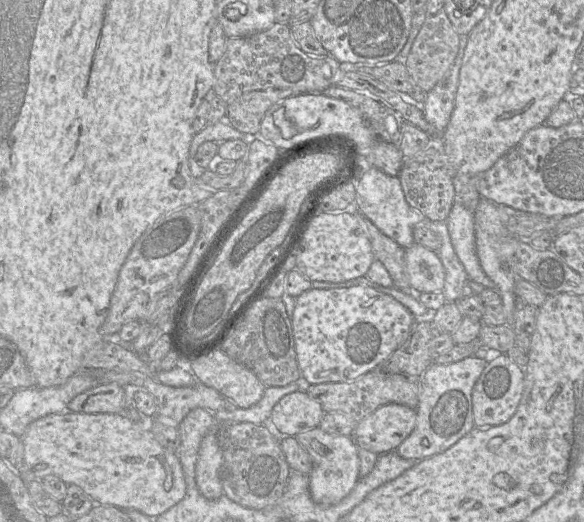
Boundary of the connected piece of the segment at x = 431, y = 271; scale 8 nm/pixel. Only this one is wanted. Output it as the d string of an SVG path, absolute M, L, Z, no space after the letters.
M414 243L405 249L405 264L412 289L421 293L443 291L445 269L436 251Z

